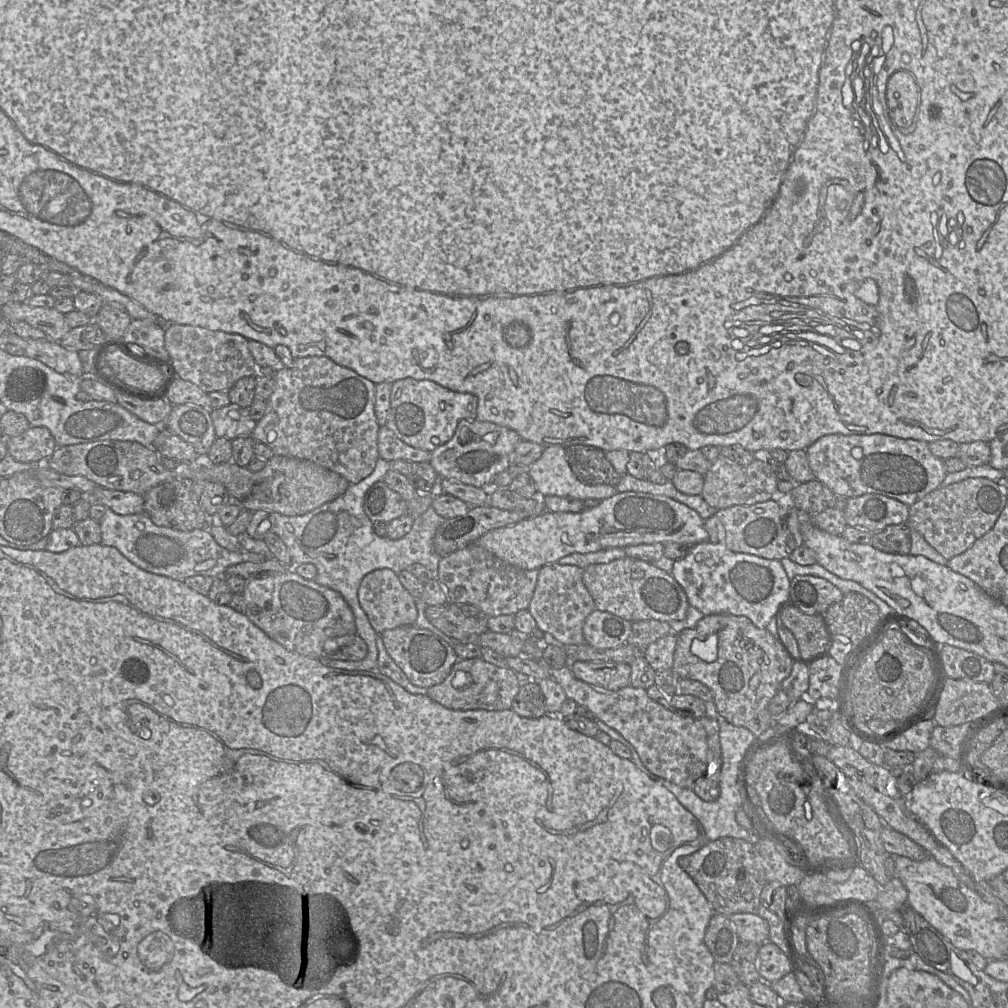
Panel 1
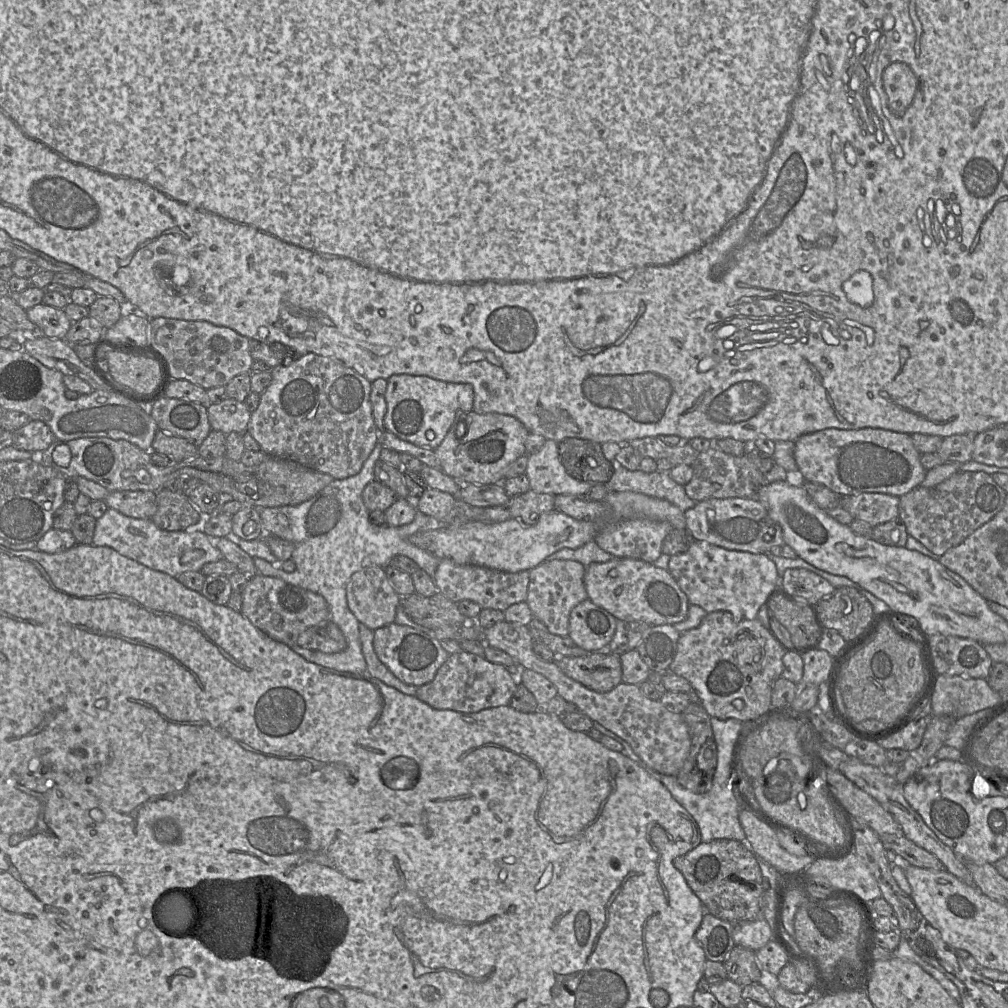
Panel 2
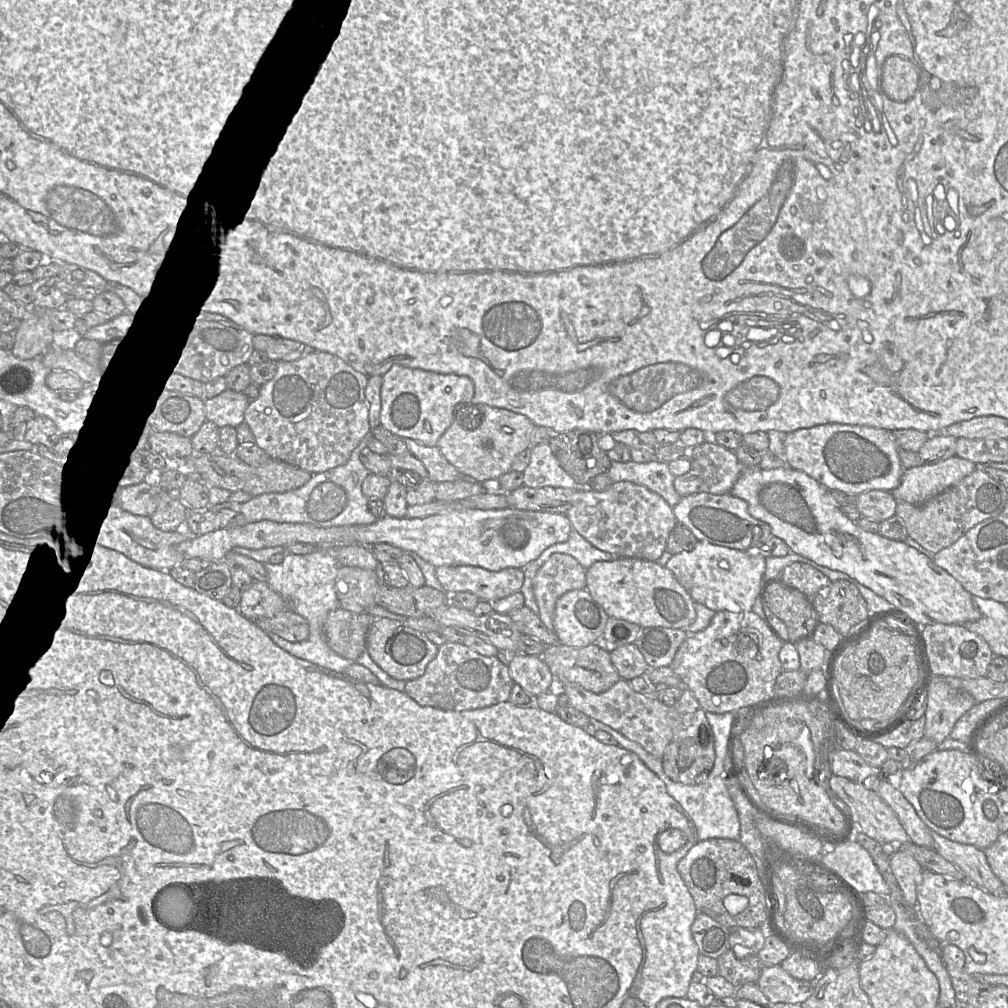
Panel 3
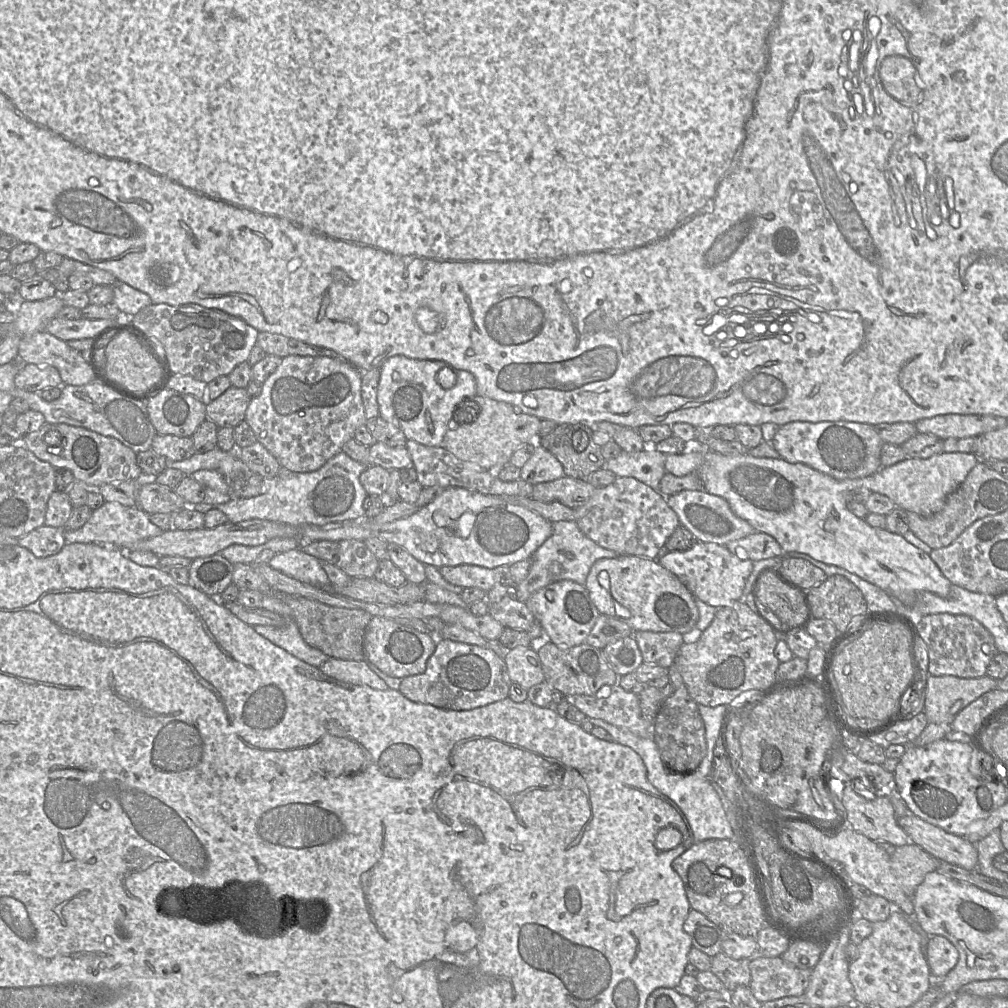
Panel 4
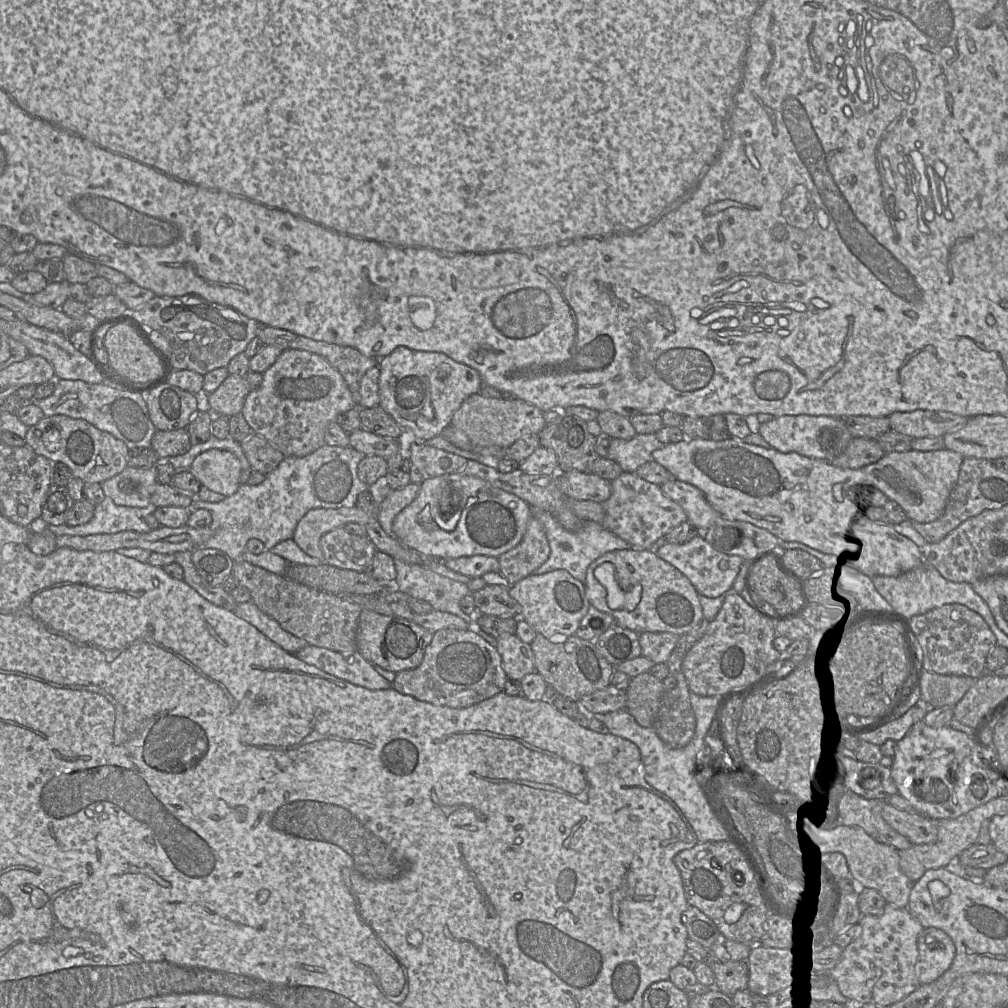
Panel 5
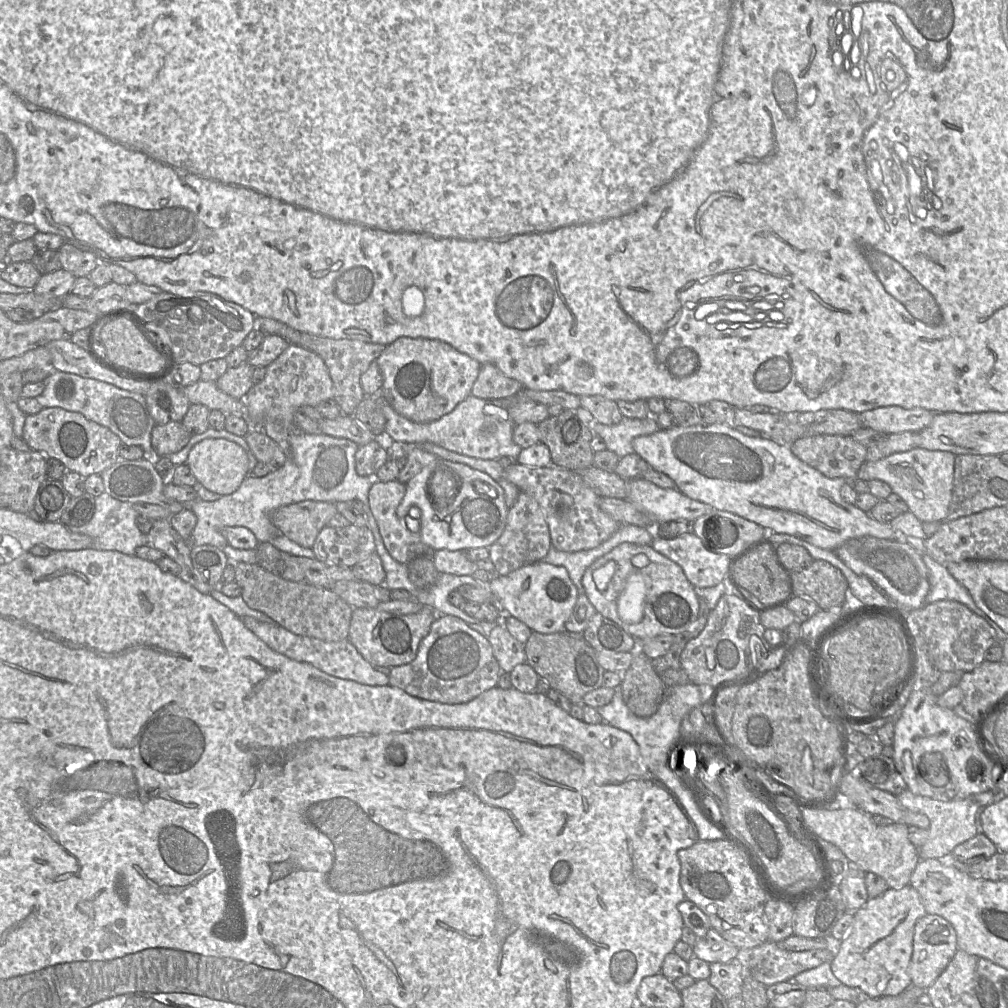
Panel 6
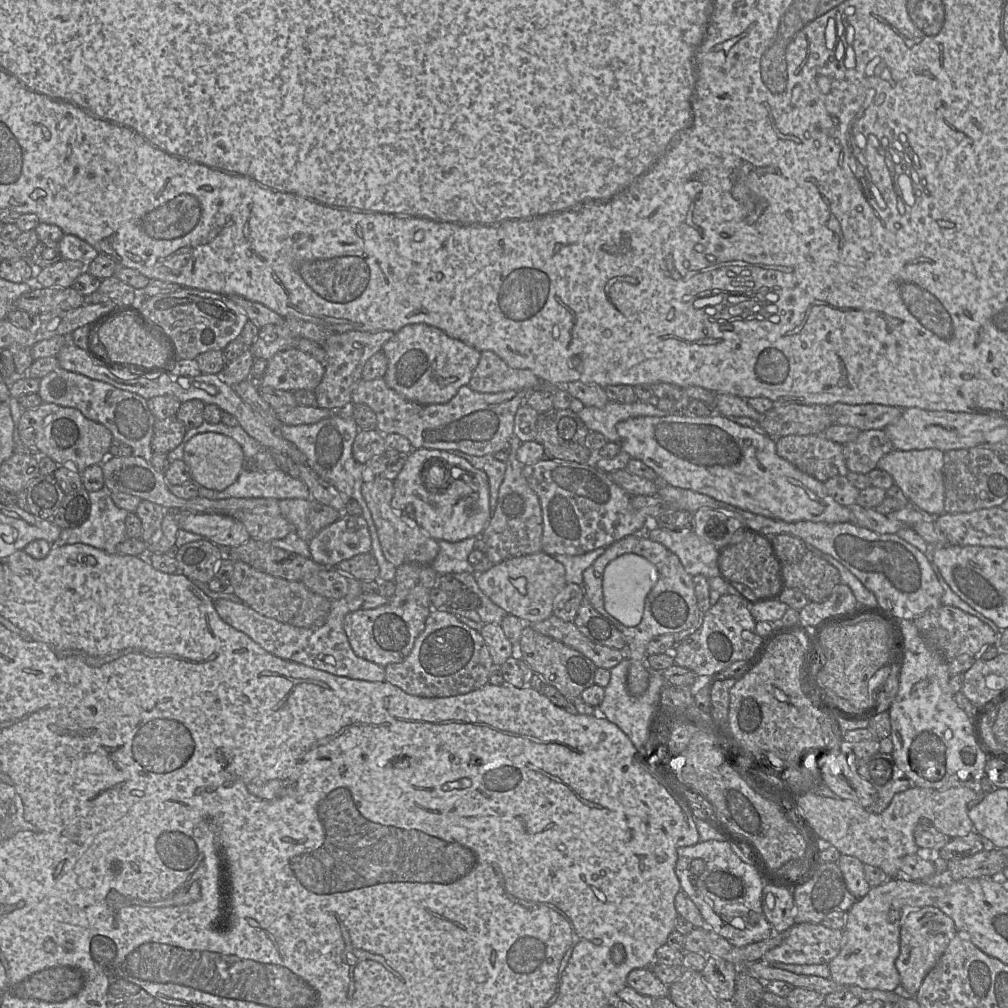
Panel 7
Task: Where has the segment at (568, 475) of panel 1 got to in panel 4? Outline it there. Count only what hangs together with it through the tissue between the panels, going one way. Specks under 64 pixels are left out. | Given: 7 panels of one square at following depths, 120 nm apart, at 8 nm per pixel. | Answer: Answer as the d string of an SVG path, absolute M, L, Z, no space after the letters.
M538 443L534 453L520 472L520 479L532 485L551 482L564 476L562 464L551 452Z

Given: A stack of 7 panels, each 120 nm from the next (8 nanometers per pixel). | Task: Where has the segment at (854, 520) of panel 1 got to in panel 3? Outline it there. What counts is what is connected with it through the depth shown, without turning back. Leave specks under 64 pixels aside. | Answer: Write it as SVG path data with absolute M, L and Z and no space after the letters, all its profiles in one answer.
M874 489L859 494L856 506L861 517L881 523L896 514L897 500L891 491Z

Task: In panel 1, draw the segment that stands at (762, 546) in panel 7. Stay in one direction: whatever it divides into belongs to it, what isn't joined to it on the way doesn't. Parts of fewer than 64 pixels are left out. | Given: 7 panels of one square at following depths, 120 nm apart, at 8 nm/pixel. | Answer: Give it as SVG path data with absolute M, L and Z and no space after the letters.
M788 602L780 608L777 616L795 636L804 662L827 653L831 639L822 615L807 614Z

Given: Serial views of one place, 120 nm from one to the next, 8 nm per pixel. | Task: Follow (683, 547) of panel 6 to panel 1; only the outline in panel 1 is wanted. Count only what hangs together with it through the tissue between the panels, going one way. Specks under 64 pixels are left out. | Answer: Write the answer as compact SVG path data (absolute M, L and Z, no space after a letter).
M706 541L693 545L684 558L675 560L671 574L683 588L689 604L700 610L704 615L732 614L746 616L755 626L761 629L766 629L771 619L778 615L780 608L790 602L790 579L780 560L734 552L725 544Z

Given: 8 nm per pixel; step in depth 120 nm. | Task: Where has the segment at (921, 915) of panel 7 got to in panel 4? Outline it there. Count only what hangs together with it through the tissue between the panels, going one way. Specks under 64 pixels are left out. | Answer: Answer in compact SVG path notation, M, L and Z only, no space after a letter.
M934 935L929 936L925 947L925 957L934 978L943 978L958 962L957 948L947 938Z

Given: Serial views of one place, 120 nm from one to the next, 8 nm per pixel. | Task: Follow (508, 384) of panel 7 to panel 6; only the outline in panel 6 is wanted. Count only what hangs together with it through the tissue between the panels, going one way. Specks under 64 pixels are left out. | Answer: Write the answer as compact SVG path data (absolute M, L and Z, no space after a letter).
M484 363L481 364L471 394L482 399L500 399L515 396L522 389L519 381L507 377L495 365Z

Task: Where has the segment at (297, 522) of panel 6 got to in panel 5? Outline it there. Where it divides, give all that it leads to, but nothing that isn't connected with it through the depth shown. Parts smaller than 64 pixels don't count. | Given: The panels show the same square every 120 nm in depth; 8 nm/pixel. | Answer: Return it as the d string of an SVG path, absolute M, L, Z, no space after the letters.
M356 506L337 509L315 508L309 510L298 522L292 539L305 553L324 562L320 548L320 539L324 534L347 523L366 526L373 519L373 513L366 513Z

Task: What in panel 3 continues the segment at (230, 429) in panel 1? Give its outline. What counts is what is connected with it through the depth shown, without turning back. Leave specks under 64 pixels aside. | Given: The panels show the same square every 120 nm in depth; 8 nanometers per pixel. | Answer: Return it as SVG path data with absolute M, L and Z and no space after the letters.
M227 389L216 397L205 400L206 418L217 427L237 428L245 419L249 402L243 392Z

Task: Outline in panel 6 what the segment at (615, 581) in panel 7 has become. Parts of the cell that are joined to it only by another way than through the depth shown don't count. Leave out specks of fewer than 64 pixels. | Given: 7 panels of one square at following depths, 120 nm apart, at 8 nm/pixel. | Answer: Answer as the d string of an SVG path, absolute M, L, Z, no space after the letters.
M635 571L629 575L617 600L619 617L627 623L638 623L643 617L646 583L643 574Z

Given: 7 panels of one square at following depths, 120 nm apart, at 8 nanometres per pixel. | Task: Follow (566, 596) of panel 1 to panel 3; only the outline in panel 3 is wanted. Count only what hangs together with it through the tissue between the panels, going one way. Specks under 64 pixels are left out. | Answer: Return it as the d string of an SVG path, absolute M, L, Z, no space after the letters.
M554 553L539 568L533 579L533 591L539 618L554 631L557 600L566 592L586 588L586 569L572 556Z

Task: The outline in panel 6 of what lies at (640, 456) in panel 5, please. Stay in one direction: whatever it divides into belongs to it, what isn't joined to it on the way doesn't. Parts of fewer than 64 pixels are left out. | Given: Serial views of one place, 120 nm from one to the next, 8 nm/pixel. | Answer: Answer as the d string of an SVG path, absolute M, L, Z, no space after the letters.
M653 416L646 419L626 418L614 425L605 425L593 418L590 429L594 435L603 438L606 449L613 451L622 458L634 453L632 441L640 435L649 435L659 430L657 421Z

